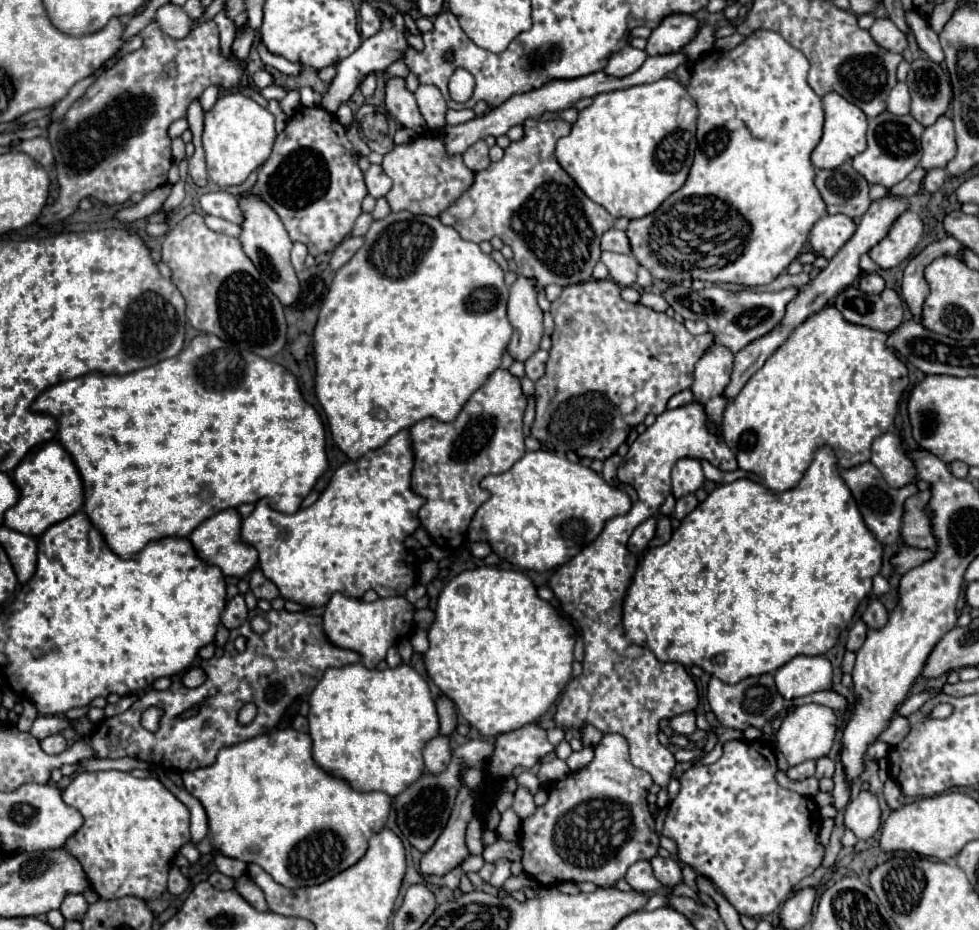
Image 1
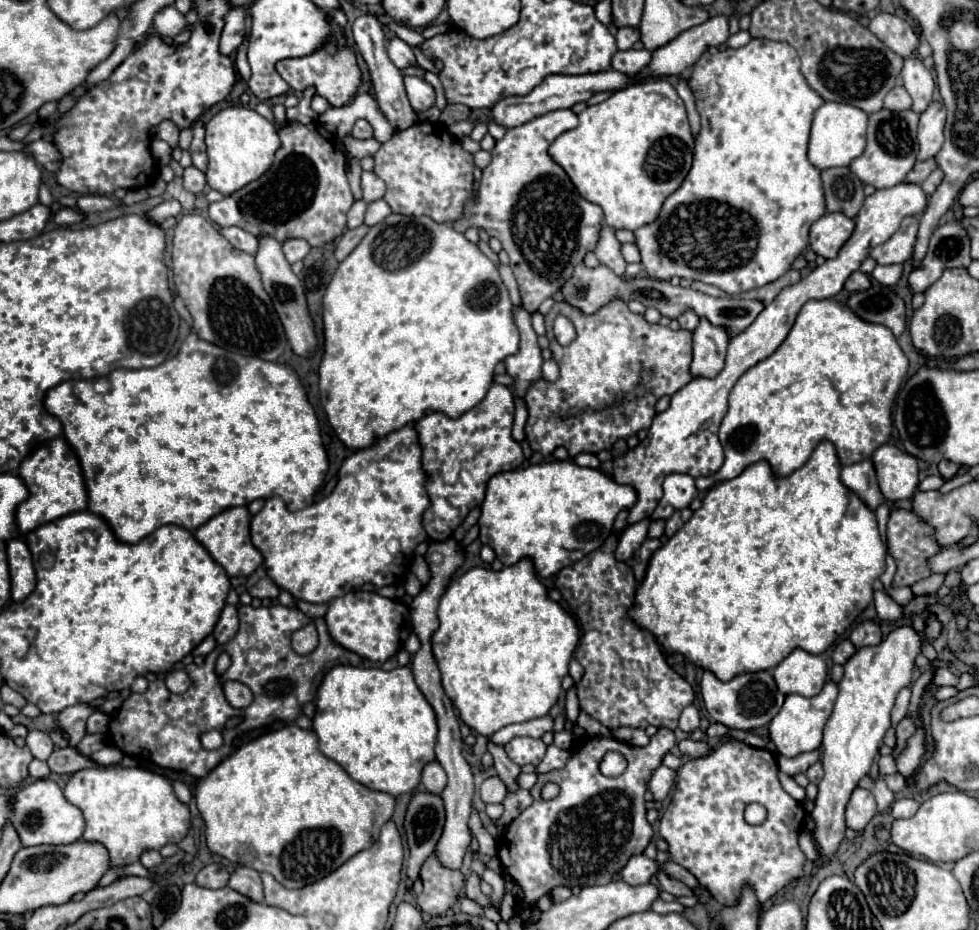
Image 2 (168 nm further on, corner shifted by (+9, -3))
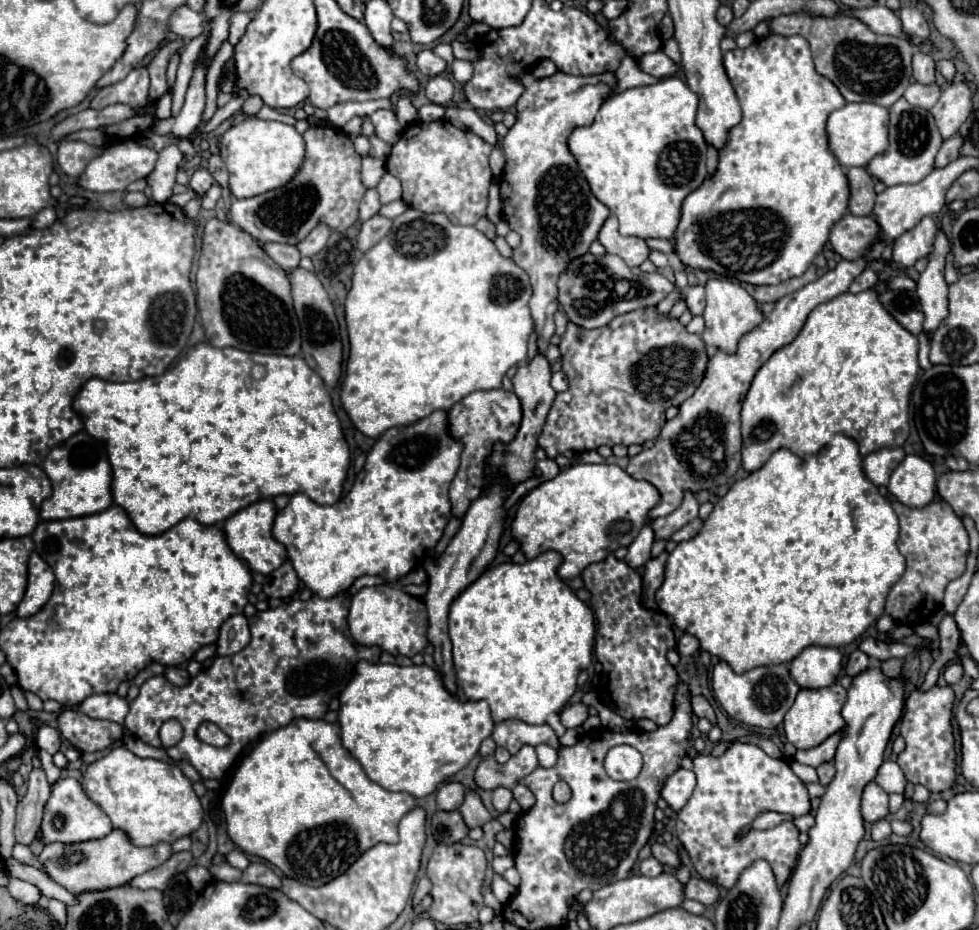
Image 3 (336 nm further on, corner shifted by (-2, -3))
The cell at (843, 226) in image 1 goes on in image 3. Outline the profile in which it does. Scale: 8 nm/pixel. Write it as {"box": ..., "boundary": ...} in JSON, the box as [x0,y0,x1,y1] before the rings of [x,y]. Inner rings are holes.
{"box":[830,214,878,260],"boundary":[[[846,214],[830,230],[832,250],[846,260],[856,260],[878,236],[878,224],[872,216]]]}

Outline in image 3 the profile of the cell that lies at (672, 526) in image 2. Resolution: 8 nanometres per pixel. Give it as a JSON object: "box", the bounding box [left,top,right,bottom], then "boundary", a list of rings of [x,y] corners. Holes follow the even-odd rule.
{"box":[670,518,702,542],"boundary":[[[694,518],[694,520],[692,520],[692,522],[688,522],[686,526],[682,526],[678,532],[674,532],[670,540],[674,540],[674,542],[690,540],[690,538],[694,538],[694,536],[698,534],[698,530],[700,530],[700,528],[702,528],[702,520],[700,520],[700,518]]]}

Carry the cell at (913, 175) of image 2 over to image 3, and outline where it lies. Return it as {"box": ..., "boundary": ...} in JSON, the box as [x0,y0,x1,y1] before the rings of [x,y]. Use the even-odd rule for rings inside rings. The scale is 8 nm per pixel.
{"box":[934,134,962,168],"boundary":[[[960,134],[954,136],[954,138],[950,138],[950,140],[946,140],[946,142],[942,144],[942,148],[938,150],[938,154],[936,154],[934,168],[944,168],[944,166],[948,166],[950,162],[954,162],[954,160],[958,158],[958,148],[960,148],[960,146],[962,146]]]}

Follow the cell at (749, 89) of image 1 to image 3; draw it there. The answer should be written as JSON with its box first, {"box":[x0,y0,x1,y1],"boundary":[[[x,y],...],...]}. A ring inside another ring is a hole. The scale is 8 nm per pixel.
{"box":[672,36,848,286],"boundary":[[[766,36],[766,38],[750,44],[744,50],[740,50],[740,48],[730,50],[730,52],[724,54],[724,68],[726,68],[726,74],[728,74],[728,78],[734,86],[736,96],[738,96],[738,102],[740,102],[740,108],[742,108],[742,120],[740,120],[740,124],[730,128],[726,144],[718,150],[716,172],[712,176],[708,176],[682,202],[680,222],[678,222],[678,228],[676,228],[674,238],[672,238],[674,240],[674,250],[680,258],[680,262],[688,268],[694,268],[694,270],[714,272],[714,274],[720,274],[720,276],[726,276],[726,278],[736,278],[740,282],[748,282],[748,284],[754,284],[754,286],[780,284],[784,280],[802,276],[806,272],[810,262],[816,258],[816,254],[828,242],[830,226],[846,214],[846,208],[848,208],[846,172],[838,164],[834,154],[828,150],[828,138],[826,138],[826,118],[830,116],[832,110],[842,108],[846,104],[846,100],[838,92],[838,88],[834,88],[834,84],[830,84],[830,80],[816,74],[814,62],[812,62],[812,56],[810,56],[810,46],[802,36]]]}

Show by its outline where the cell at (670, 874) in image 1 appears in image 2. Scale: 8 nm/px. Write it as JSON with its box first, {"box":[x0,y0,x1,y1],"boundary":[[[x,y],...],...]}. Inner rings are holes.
{"box":[657,872,693,898],"boundary":[[[657,872],[657,878],[659,878],[659,882],[661,882],[661,888],[663,888],[663,890],[667,890],[669,894],[673,894],[675,898],[691,896],[691,894],[693,894],[693,890],[691,890],[691,888],[687,888],[683,882],[679,882],[679,880],[675,880],[675,878],[667,876],[665,872]]]}

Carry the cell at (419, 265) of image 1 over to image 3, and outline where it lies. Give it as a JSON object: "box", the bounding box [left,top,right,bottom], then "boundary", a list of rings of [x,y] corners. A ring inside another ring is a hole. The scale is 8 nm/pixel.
{"box":[340,208,532,438],"boundary":[[[408,208],[404,214],[392,220],[390,232],[372,246],[360,260],[354,264],[352,286],[346,294],[344,302],[344,316],[348,326],[348,340],[350,340],[350,356],[346,362],[344,380],[340,384],[340,400],[344,410],[348,412],[352,424],[368,438],[378,438],[382,432],[394,426],[408,426],[426,416],[434,410],[450,410],[458,400],[468,396],[470,392],[478,390],[496,390],[502,386],[502,378],[510,366],[518,366],[526,362],[526,346],[528,336],[532,332],[532,316],[528,308],[528,300],[532,296],[532,288],[528,276],[522,268],[518,268],[512,260],[500,256],[494,242],[488,240],[480,230],[474,226],[460,226],[452,224],[442,214],[424,214],[414,208]]]}

